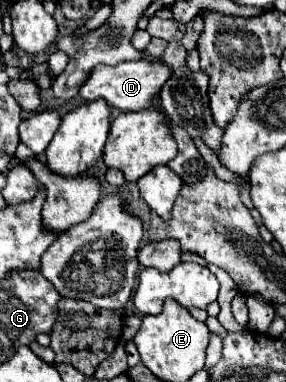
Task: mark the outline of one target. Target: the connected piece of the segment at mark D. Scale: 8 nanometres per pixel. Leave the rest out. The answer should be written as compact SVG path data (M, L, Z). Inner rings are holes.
M133 60L133 62L121 62L117 66L97 66L89 82L81 86L81 98L83 100L107 100L109 106L123 110L123 112L133 112L133 110L143 110L151 108L153 100L161 92L161 86L169 80L171 68L163 62L145 62L145 60Z

